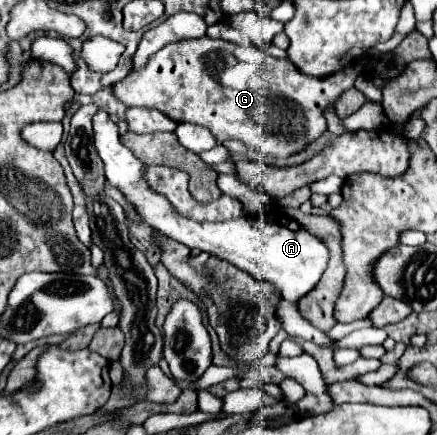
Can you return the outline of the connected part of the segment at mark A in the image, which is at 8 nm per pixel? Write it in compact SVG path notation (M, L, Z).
M100 110L92 118L94 126L94 146L98 150L98 156L104 162L106 178L124 194L132 204L136 204L146 220L154 230L160 234L190 246L192 250L210 252L222 260L228 260L230 264L238 266L240 270L250 272L254 278L276 286L280 290L282 298L290 302L298 302L304 294L308 294L320 276L326 270L328 264L328 246L320 242L314 234L308 234L300 224L296 222L264 222L258 218L238 218L238 220L224 220L224 222L196 222L190 218L184 218L176 214L168 200L148 188L142 180L142 162L134 158L134 154L122 146L118 126L110 120L110 116Z

